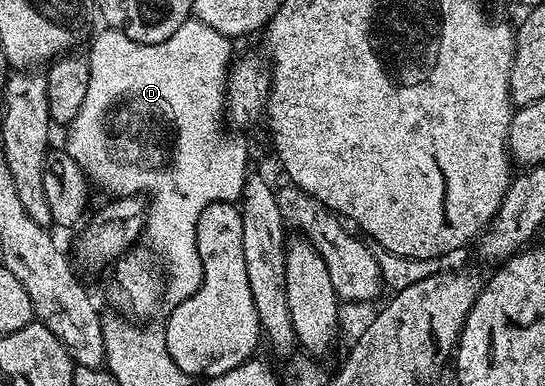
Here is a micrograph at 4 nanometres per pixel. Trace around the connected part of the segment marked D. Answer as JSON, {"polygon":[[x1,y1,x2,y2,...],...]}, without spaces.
{"polygon":[[193,19,184,22,164,43,155,45,136,43,109,27,103,30,95,35,94,42,93,37,89,42,88,95,84,107,80,107,80,115,65,130,64,148,97,188,99,185,107,189,115,198,141,194,146,199,144,237,150,240,149,248,160,255,165,304,177,307,196,295,202,286,202,264,196,247,196,223,200,215,212,203,237,202,246,186,250,149,242,135,222,130,232,41]]}

